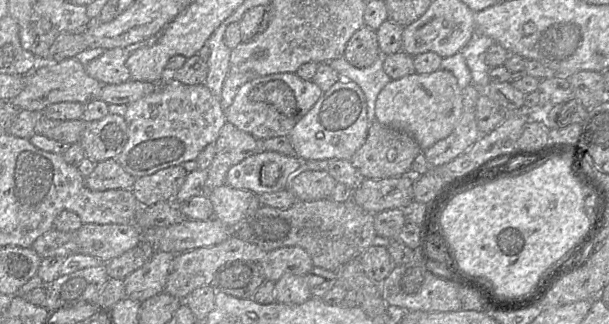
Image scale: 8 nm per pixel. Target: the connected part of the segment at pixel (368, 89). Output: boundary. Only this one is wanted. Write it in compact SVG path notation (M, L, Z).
M383 56L372 65L357 68L345 57L328 62L343 80L352 80L362 89L367 103L367 119L369 126L376 120L375 106L378 94L392 80L383 69Z

